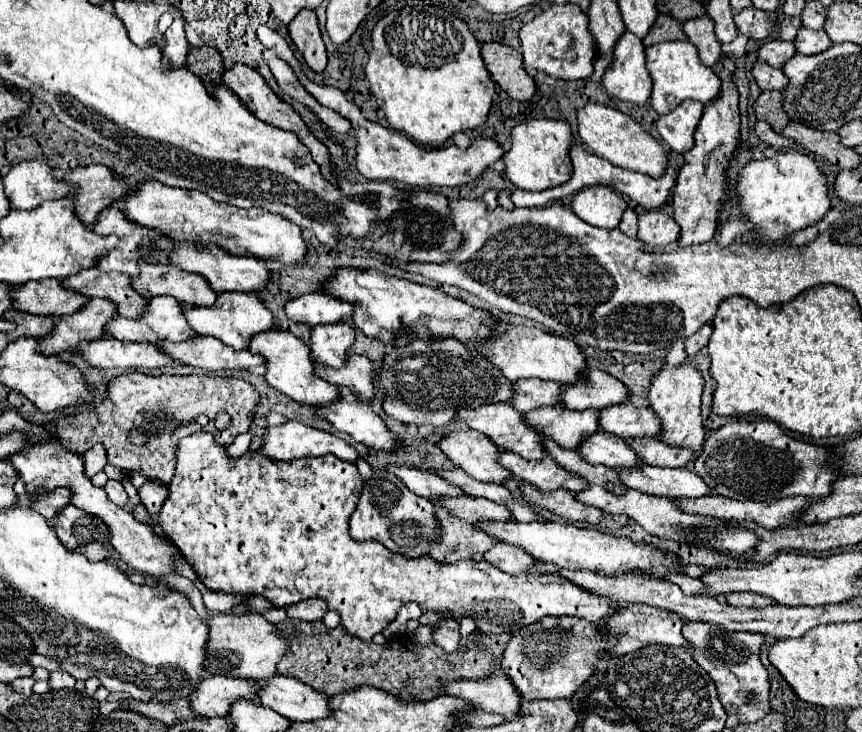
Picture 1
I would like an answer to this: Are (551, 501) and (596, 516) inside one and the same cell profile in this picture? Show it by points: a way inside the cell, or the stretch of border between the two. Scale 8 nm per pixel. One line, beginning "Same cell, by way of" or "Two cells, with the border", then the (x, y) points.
Same cell, by way of (574, 512)

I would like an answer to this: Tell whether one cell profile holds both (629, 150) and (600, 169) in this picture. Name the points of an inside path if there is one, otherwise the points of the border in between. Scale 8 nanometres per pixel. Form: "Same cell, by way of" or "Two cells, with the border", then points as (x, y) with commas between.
Two cells, with the border (583, 145), (589, 151), (596, 154), (596, 156), (612, 161), (612, 164), (620, 166), (620, 168), (635, 170), (654, 178), (659, 177)

